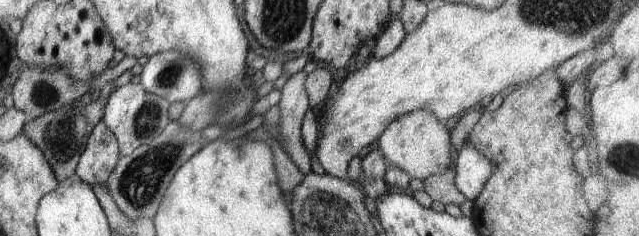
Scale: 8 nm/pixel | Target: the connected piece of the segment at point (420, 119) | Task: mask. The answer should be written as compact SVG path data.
M419 109L395 117L375 140L387 165L399 167L411 178L422 181L425 177L444 172L451 164L448 135L444 121L439 120L434 111Z

